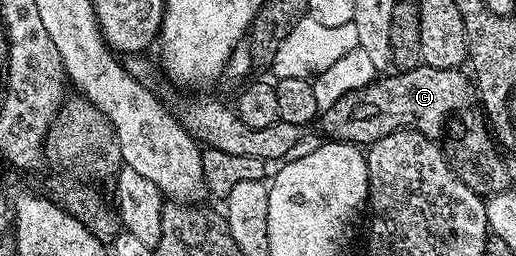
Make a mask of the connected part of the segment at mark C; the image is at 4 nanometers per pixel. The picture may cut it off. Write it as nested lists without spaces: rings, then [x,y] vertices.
[[[420,64],[418,68],[406,68],[396,74],[385,74],[373,81],[365,88],[348,92],[335,106],[324,109],[319,116],[319,125],[326,132],[328,139],[333,142],[348,142],[358,146],[368,146],[384,141],[384,136],[392,137],[400,128],[413,127],[418,137],[426,136],[429,140],[437,140],[446,135],[447,125],[454,114],[466,111],[469,103],[474,103],[475,88],[468,75],[464,76],[461,68],[448,68],[439,70],[435,66]]]

